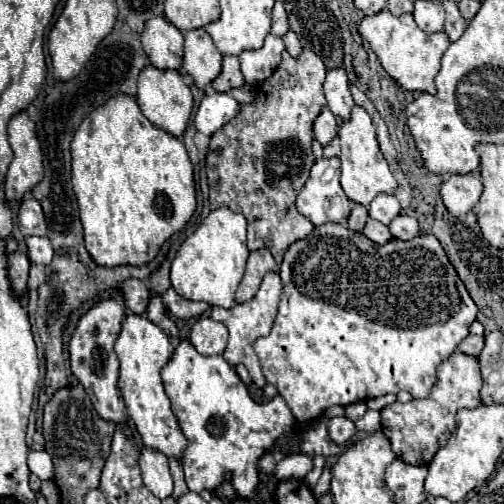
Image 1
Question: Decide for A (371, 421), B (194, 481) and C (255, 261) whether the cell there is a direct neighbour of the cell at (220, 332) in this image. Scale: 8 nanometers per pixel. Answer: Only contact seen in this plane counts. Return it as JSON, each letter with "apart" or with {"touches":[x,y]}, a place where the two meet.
{"A":"apart","B":{"touches":[199,352]},"C":"apart"}

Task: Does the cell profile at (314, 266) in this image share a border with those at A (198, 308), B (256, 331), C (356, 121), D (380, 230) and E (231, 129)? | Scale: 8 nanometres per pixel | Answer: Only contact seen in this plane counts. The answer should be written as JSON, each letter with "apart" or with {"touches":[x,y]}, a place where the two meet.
{"A":"apart","B":{"touches":[269,331]},"C":"apart","D":{"touches":[375,242]},"E":{"touches":[291,244]}}

